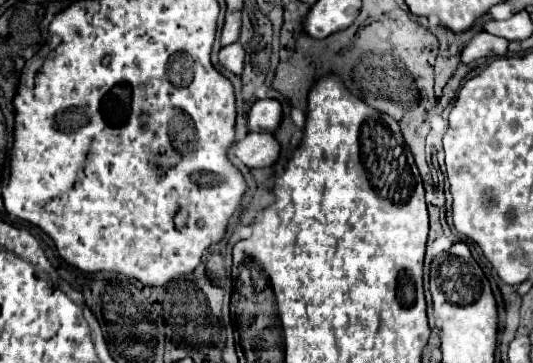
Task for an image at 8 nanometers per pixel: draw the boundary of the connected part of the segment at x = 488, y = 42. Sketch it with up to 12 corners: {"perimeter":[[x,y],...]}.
{"perimeter":[[487,31],[477,33],[463,63],[503,57],[509,41]]}

